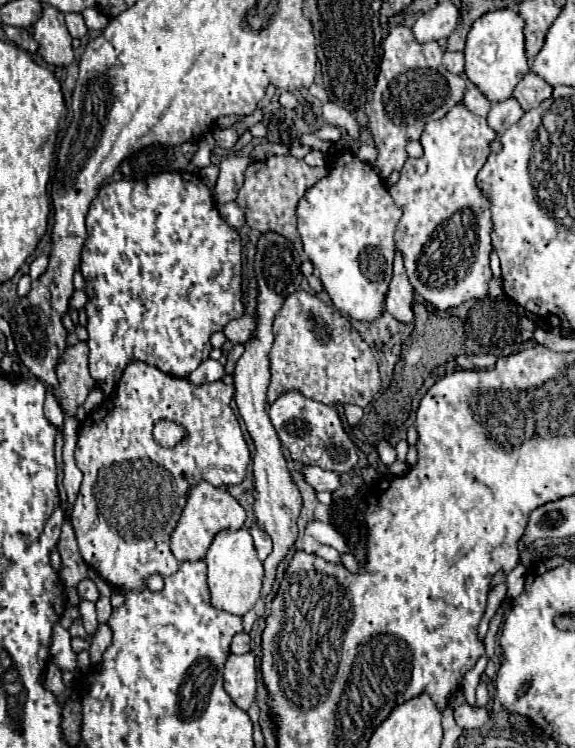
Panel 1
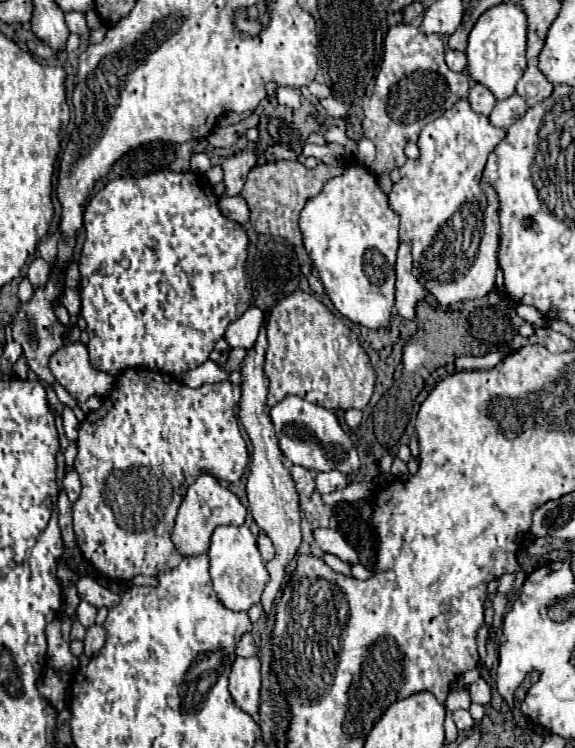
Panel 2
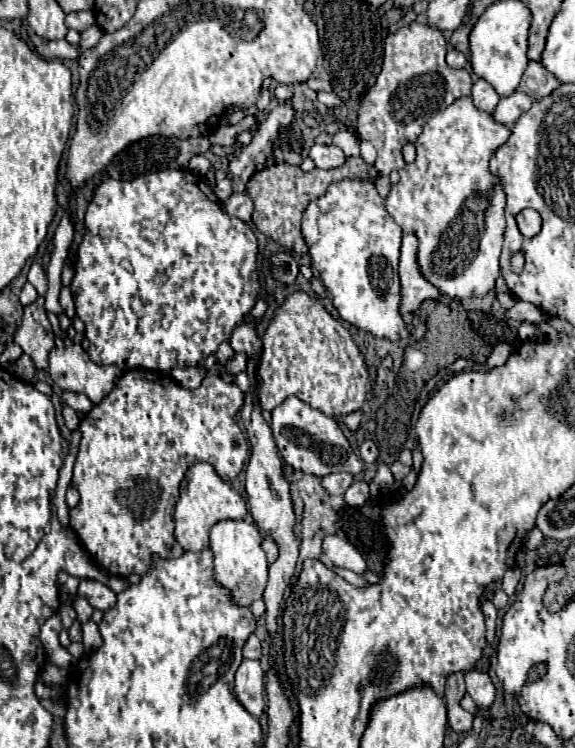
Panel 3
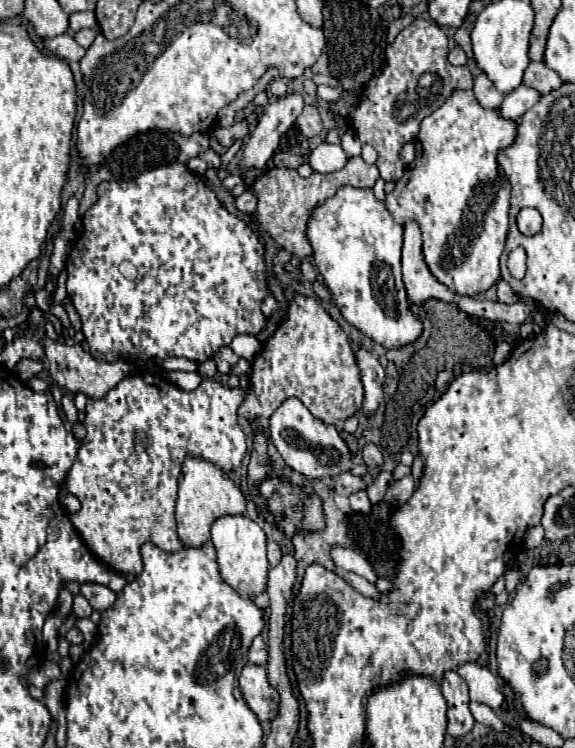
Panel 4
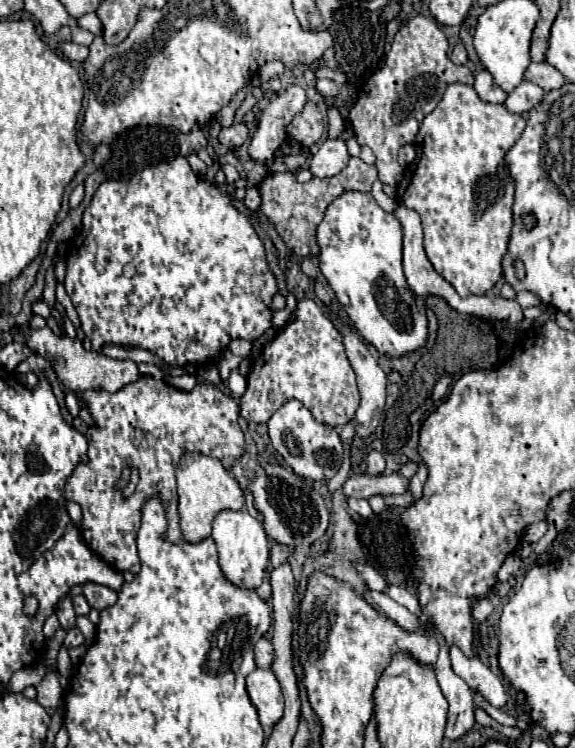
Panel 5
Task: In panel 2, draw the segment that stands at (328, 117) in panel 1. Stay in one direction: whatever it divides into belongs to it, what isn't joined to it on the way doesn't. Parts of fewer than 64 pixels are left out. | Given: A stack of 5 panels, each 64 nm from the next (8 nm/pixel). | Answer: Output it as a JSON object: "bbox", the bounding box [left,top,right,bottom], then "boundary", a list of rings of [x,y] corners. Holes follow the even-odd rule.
{"bbox":[320,96,346,118],"boundary":[[[332,96],[322,98],[320,104],[326,108],[326,112],[328,112],[330,116],[336,116],[336,118],[344,118],[344,116],[346,116],[346,106],[344,106],[342,102],[338,102],[336,98],[332,98]]]}

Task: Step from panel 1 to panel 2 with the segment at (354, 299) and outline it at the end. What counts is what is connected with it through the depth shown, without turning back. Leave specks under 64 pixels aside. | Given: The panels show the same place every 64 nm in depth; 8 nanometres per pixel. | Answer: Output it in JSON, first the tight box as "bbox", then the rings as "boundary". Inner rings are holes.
{"bbox":[300,162,398,330],"boundary":[[[348,162],[348,172],[328,180],[320,196],[308,200],[300,212],[300,230],[304,248],[312,260],[312,266],[322,280],[326,294],[334,308],[360,326],[370,330],[388,330],[392,326],[392,308],[396,298],[396,252],[398,252],[398,216],[388,208],[388,196],[378,188],[376,178],[362,164]]]}

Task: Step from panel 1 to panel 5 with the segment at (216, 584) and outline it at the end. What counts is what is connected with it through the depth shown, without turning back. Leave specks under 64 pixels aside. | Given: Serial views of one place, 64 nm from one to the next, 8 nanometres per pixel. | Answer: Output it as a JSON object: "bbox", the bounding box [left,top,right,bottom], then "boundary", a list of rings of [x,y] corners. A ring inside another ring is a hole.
{"bbox":[212,508,270,588],"boundary":[[[246,508],[222,510],[212,522],[212,538],[218,546],[218,558],[224,576],[236,586],[258,588],[264,578],[264,568],[270,560],[270,546],[260,520],[252,518]]]}

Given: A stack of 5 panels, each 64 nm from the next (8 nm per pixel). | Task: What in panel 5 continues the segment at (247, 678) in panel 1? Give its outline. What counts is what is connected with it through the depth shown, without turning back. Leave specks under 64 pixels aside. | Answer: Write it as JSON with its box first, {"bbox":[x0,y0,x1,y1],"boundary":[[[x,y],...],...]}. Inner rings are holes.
{"bbox":[246,668,282,728],"boundary":[[[256,668],[248,676],[246,686],[248,686],[250,700],[258,710],[260,724],[264,728],[276,726],[282,716],[282,692],[274,672],[268,668]]]}

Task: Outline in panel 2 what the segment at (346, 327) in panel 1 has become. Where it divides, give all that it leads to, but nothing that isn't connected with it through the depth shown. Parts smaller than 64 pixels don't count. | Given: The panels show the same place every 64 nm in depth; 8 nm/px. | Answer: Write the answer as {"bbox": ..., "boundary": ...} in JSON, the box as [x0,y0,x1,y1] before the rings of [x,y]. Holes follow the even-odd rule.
{"bbox":[264,290,376,412],"boundary":[[[294,290],[290,296],[280,300],[270,312],[266,334],[268,350],[264,374],[270,380],[268,408],[276,406],[290,394],[330,412],[364,408],[368,404],[376,380],[370,358],[344,320],[334,316],[316,296]]]}

